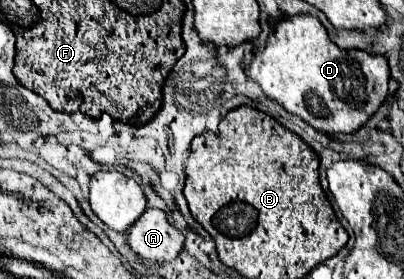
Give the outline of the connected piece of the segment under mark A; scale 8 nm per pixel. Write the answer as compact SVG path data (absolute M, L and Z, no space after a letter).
M146 209L144 215L128 229L128 245L142 259L166 263L182 251L184 235L166 221L164 211Z

